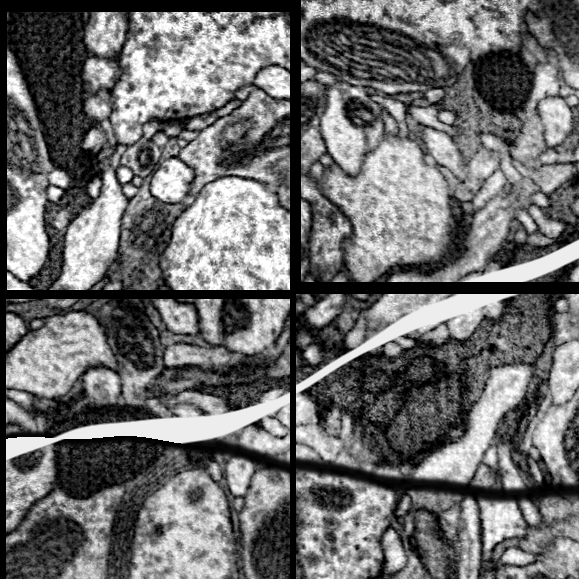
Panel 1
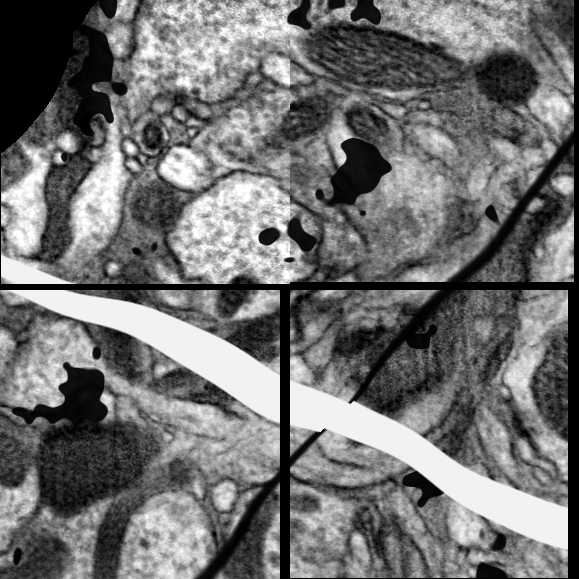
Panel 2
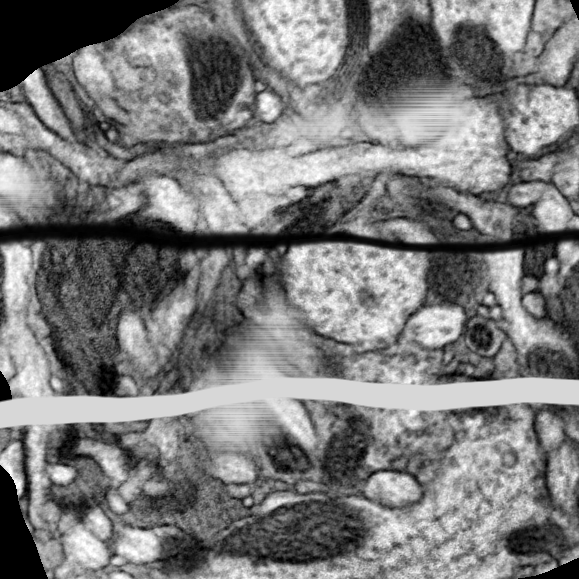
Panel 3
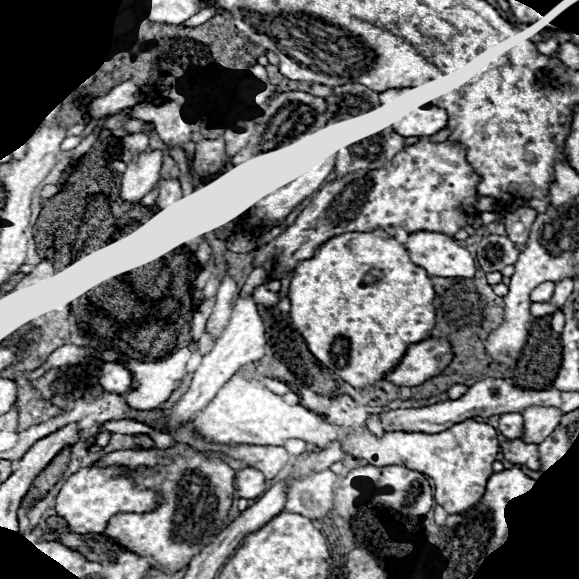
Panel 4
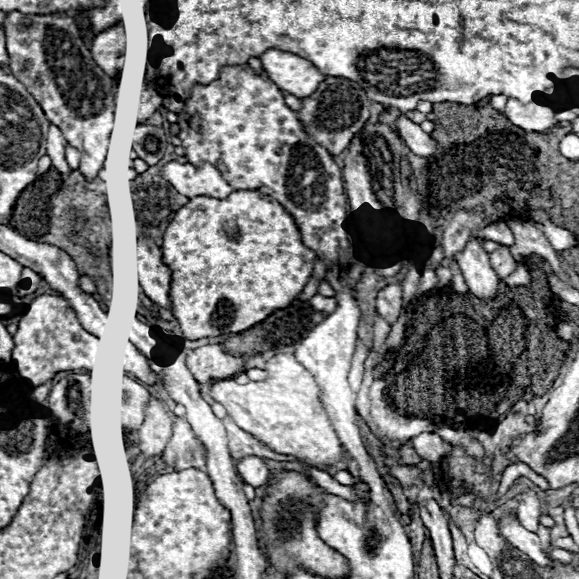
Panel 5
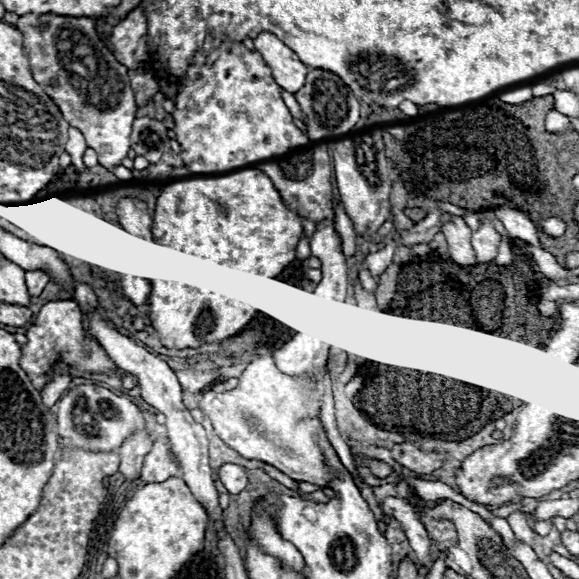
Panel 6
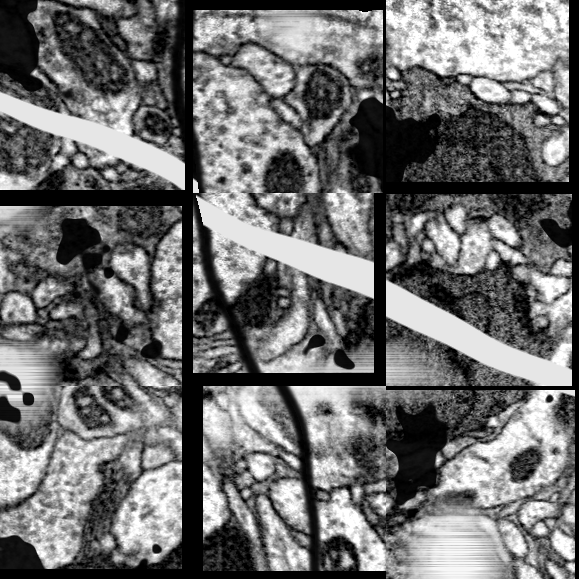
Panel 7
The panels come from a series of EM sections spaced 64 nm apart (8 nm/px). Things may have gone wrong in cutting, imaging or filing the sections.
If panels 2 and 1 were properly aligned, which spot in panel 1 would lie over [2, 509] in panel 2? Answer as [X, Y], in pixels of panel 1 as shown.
[18, 491]

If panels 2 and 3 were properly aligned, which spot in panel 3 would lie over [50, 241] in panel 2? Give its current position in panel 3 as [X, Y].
[529, 223]

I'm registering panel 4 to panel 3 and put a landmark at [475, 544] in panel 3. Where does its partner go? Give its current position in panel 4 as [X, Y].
[503, 73]

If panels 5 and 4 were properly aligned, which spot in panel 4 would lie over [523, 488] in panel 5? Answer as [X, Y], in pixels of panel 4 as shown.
[3, 358]

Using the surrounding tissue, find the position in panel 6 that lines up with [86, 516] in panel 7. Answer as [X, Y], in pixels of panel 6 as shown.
[87, 533]

